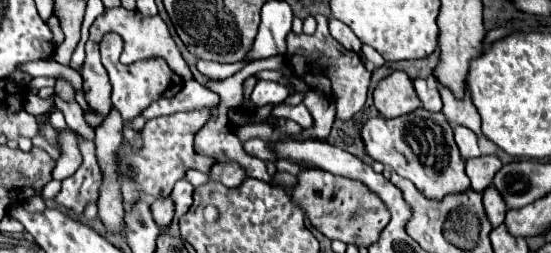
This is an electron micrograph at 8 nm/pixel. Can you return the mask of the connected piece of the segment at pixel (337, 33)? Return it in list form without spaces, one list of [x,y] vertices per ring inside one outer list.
[[[330,20],[330,34],[348,50],[354,50],[354,52],[360,52],[362,48],[362,42],[352,34],[352,30],[348,26],[344,26],[342,22],[332,22]]]

